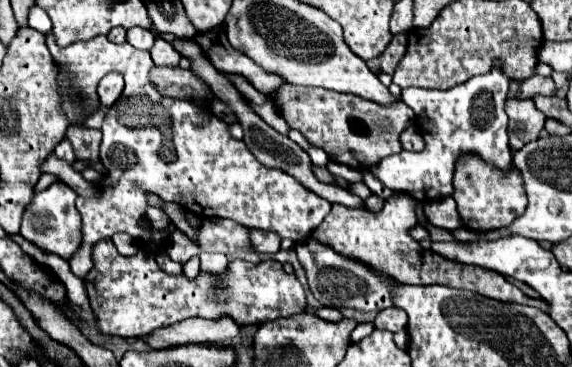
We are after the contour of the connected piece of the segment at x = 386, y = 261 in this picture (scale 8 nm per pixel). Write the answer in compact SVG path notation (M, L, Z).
M393 191L393 195L385 201L385 207L379 213L371 213L365 207L345 207L345 205L333 203L331 213L313 231L313 237L317 241L333 247L335 251L339 251L339 255L347 255L351 259L369 263L371 267L377 267L379 271L387 271L387 275L391 275L399 283L447 285L447 287L455 287L455 289L469 289L483 297L497 299L503 303L533 305L533 307L539 307L541 311L549 311L549 305L545 301L529 299L497 271L489 271L489 269L475 267L475 265L453 263L433 251L425 251L417 241L413 241L409 237L409 229L417 223L415 209L417 209L417 201L409 195L403 195L401 191Z

